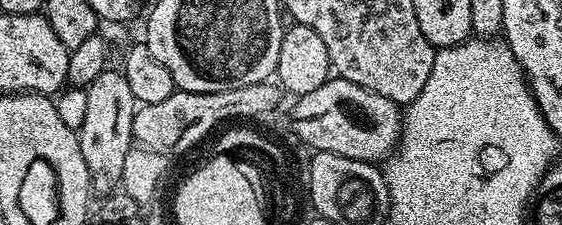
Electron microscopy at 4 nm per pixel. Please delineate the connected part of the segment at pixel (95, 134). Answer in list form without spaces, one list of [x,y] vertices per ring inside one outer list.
[[[107,68],[100,72],[100,76],[96,76],[96,80],[92,80],[92,84],[85,87],[85,91],[88,105],[84,124],[76,131],[80,152],[84,152],[84,164],[88,164],[91,187],[95,191],[110,192],[119,185],[121,173],[124,171],[124,160],[132,149],[132,120],[136,103],[132,88],[128,88],[128,80],[118,68]]]

